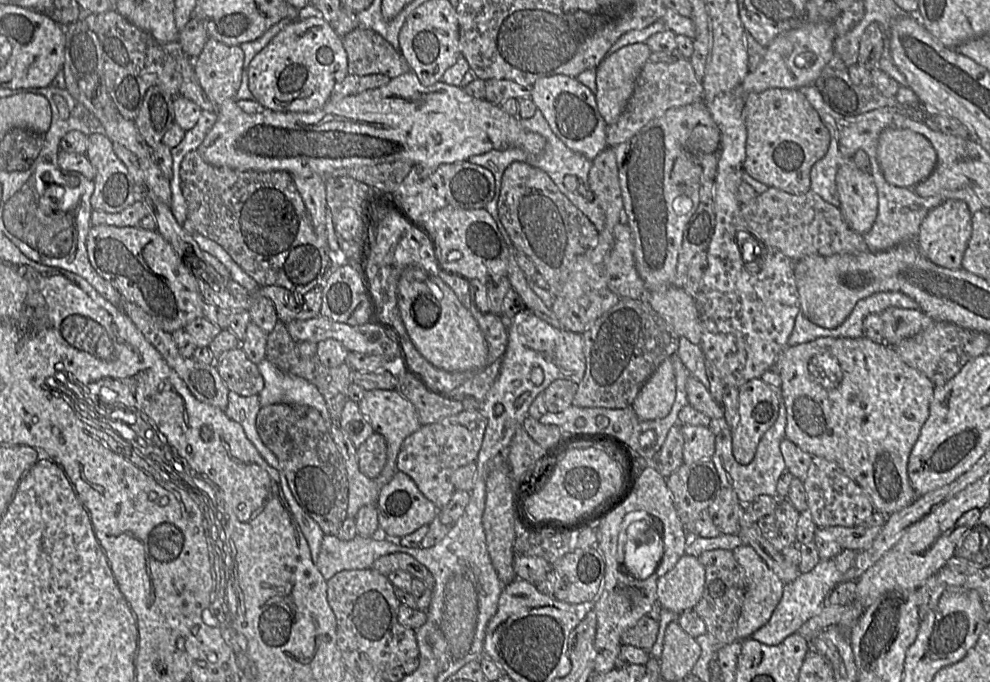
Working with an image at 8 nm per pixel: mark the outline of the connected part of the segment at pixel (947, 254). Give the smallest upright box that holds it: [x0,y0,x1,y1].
[917,199,972,269]

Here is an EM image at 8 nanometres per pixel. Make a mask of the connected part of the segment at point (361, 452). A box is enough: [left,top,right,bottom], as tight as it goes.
[357,433,387,479]

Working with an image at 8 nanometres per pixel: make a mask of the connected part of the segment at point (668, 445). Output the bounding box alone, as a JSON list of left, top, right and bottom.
[655,425,683,478]

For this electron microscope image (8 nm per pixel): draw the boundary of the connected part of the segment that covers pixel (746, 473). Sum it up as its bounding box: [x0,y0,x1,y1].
[711,406,787,504]

